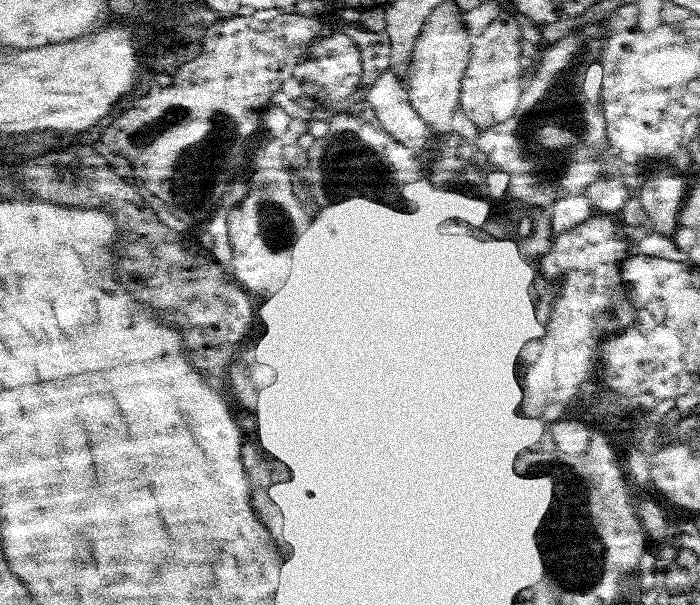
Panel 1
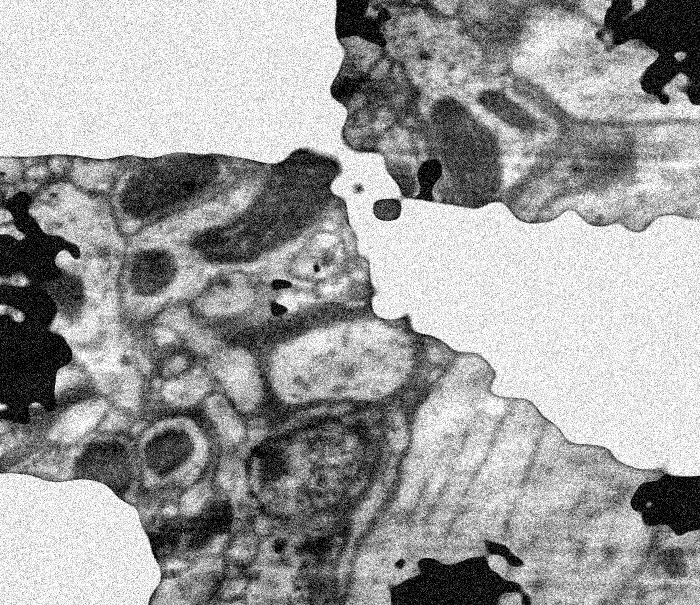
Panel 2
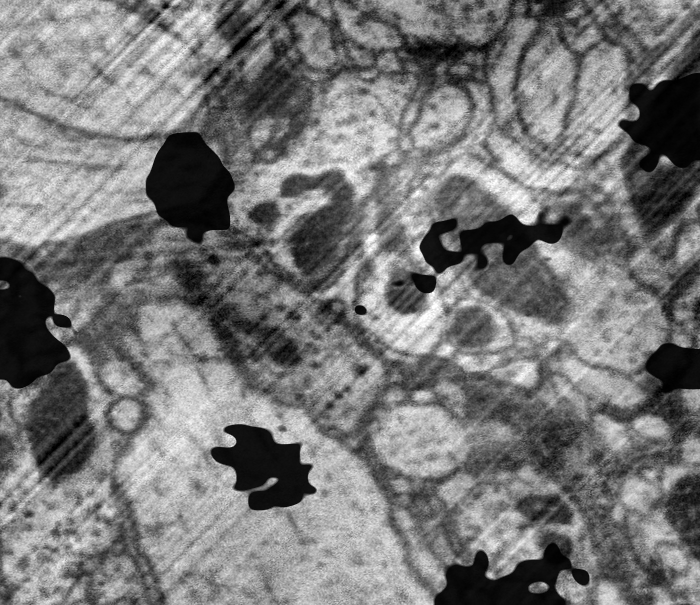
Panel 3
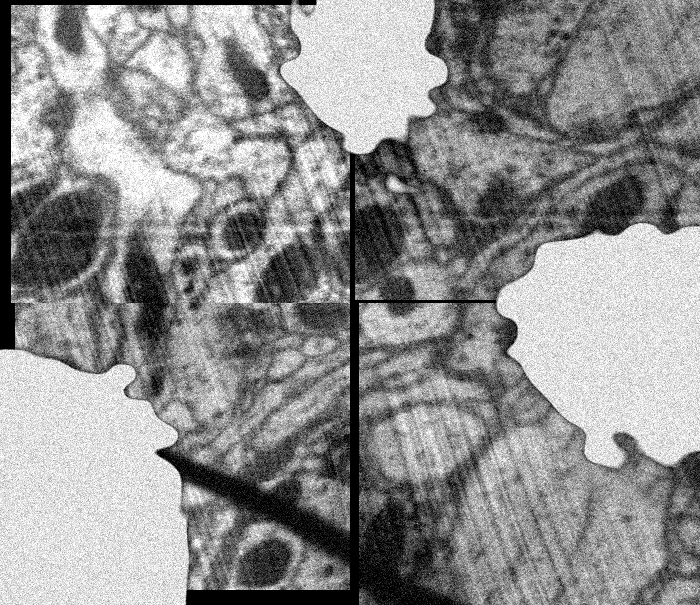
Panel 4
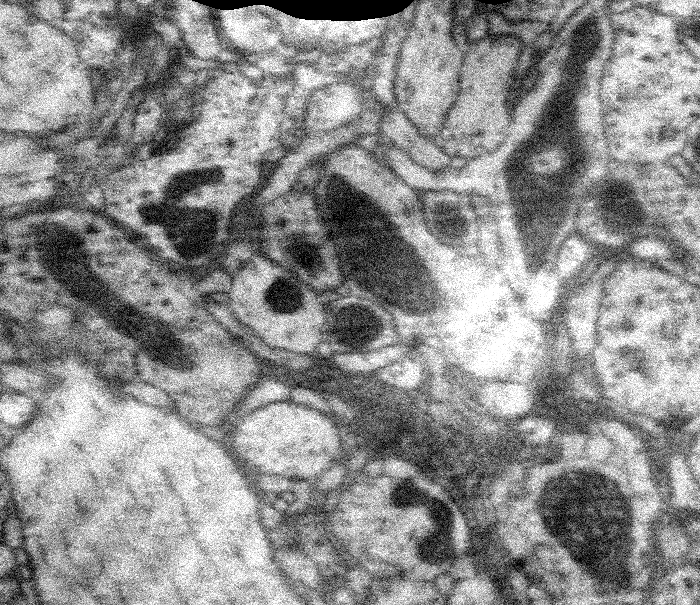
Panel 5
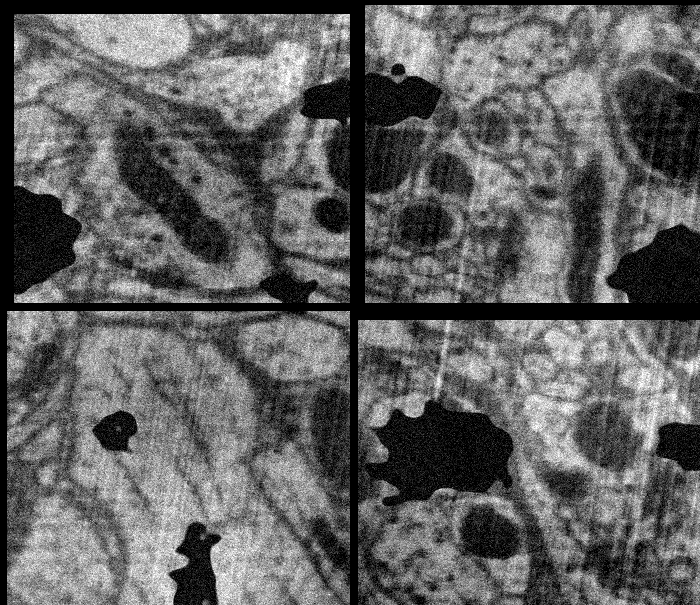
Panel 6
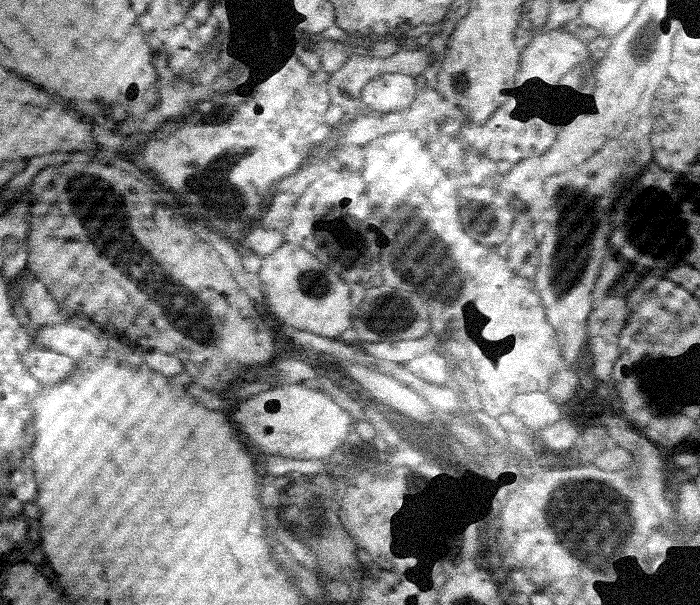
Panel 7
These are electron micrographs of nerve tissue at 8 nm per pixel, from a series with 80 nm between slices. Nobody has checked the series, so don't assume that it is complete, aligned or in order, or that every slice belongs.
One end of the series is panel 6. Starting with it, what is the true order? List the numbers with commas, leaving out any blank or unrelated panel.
6, 4, 7, 5, 3, 1, 2

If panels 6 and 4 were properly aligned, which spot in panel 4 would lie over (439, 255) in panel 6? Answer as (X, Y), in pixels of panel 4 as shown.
(304, 336)

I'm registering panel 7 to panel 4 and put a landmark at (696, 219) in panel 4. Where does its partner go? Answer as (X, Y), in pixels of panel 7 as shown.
(14, 209)

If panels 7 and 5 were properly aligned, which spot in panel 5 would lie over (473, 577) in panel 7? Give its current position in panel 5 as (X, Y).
(471, 577)

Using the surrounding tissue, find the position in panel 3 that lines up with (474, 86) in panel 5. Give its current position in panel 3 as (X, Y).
(589, 84)

